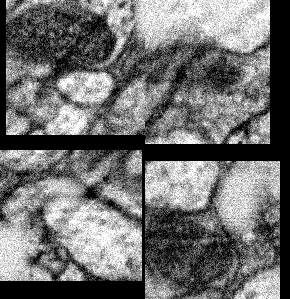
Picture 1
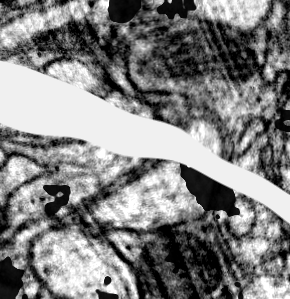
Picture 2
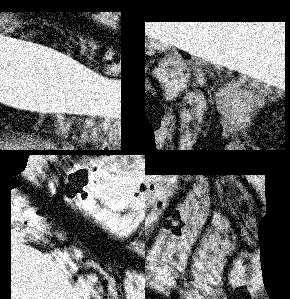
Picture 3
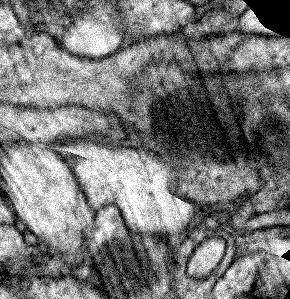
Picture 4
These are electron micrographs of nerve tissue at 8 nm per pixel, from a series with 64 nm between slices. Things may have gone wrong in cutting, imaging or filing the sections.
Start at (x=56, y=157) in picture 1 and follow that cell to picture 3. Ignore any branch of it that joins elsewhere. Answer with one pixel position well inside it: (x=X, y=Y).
(x=207, y=263)

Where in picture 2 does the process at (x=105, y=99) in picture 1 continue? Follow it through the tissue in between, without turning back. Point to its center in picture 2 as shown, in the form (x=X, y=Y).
(x=73, y=77)

